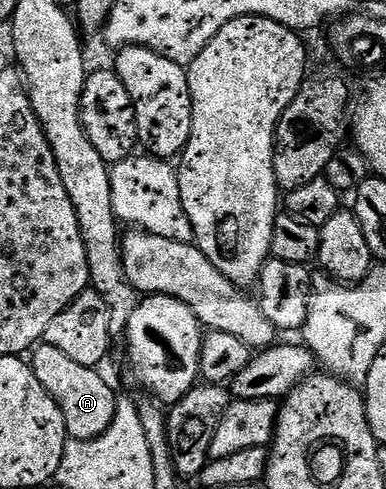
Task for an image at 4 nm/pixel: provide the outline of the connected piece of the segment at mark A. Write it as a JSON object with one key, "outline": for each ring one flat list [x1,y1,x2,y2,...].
{"outline":[[45,341,33,348,28,362,36,373,36,381,44,385,44,389,56,401,60,413,64,413,64,425,69,438,95,439,108,429,108,425,112,425,119,396,114,395,109,381,101,375,101,370,72,361,72,357,67,357,62,350,56,349,56,345]]}

